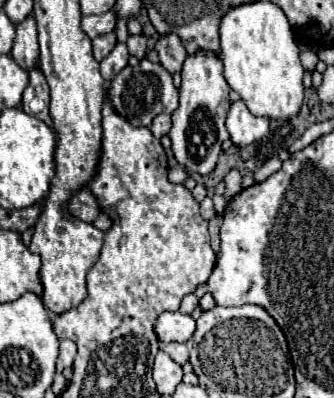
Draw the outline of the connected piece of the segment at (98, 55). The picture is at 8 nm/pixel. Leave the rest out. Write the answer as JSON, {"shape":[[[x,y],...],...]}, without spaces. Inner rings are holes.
{"shape":[[[108,33],[108,35],[104,35],[104,37],[96,37],[96,39],[92,41],[94,59],[96,59],[96,61],[102,61],[102,59],[114,49],[114,45],[116,45],[116,35],[114,35],[114,33]]]}

